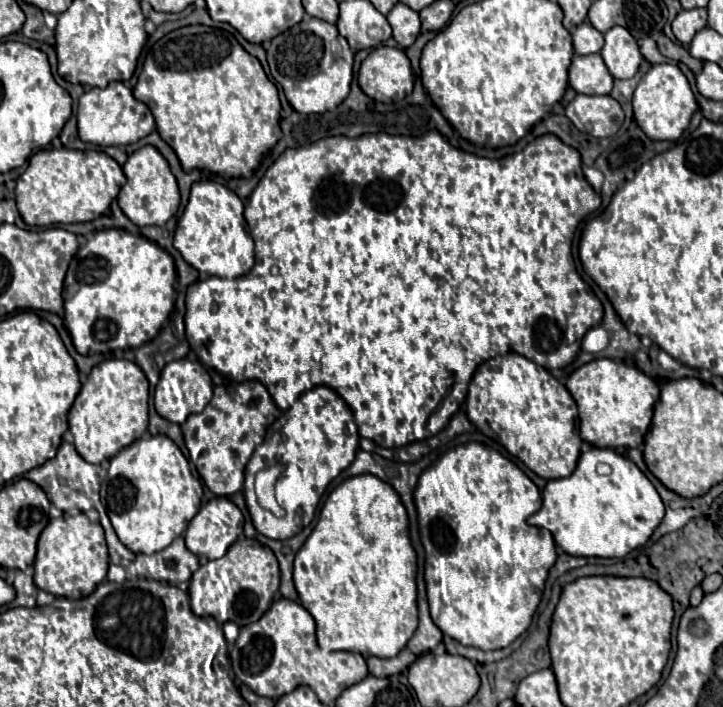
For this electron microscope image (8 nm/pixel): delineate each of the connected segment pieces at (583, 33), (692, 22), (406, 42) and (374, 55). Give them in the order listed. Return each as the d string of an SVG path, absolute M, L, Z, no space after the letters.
M589 22L579 24L577 30L573 32L573 46L577 54L601 52L601 44L603 44L603 34L595 30Z
M693 8L693 10L681 10L677 14L677 18L673 20L673 34L677 36L677 40L687 46L693 36L707 26L707 10L705 8Z
M399 2L393 6L393 10L387 14L387 20L393 28L393 38L401 48L409 48L421 30L421 20L415 10L411 10L407 4Z
M377 46L363 60L357 82L361 90L377 102L405 98L409 92L413 92L411 62L401 48Z

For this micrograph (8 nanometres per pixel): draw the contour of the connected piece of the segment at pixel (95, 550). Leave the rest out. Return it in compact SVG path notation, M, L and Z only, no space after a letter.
M85 514L51 520L39 536L35 558L35 586L63 598L83 598L91 594L99 582L105 580L109 568L109 554L101 524L93 524Z

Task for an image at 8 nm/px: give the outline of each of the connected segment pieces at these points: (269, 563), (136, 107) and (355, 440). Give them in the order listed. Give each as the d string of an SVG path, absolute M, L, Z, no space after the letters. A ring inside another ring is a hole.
M237 540L223 558L203 564L189 582L191 610L197 616L213 616L219 624L231 620L247 626L263 616L279 590L279 564L275 554L257 540Z
M111 82L107 88L91 88L79 98L77 110L79 138L97 146L127 146L145 138L155 130L151 110L133 98L131 90L123 82Z
M315 386L309 392L303 392L299 400L279 416L265 434L265 440L253 452L247 470L245 470L245 502L251 512L253 526L259 534L273 538L273 540L287 540L299 534L305 526L311 524L319 498L325 494L327 486L333 478L337 478L355 458L359 450L359 432L353 420L351 408L337 396L335 390L329 386ZM277 462L285 466L281 478L277 480L277 500L279 506L285 510L285 518L277 518L265 508L259 506L255 494L255 474L267 466Z

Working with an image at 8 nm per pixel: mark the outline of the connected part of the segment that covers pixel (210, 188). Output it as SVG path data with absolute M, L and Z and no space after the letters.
M201 180L191 186L189 204L177 222L173 246L187 264L209 276L237 278L253 268L253 238L243 218L241 198L219 182Z

